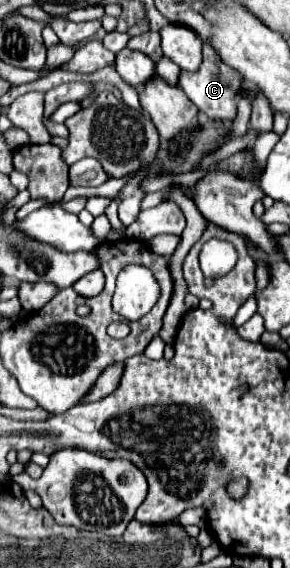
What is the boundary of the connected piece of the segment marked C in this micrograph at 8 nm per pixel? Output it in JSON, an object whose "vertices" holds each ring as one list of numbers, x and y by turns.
{"vertices":[[209,41,203,43,203,63,199,71,195,73,183,71,179,79,179,87,199,107,201,113,205,113,211,121,227,121,227,123,237,119,237,95,241,85,243,85,243,75,237,69,231,69,227,63,223,63,219,59,219,53]]}

